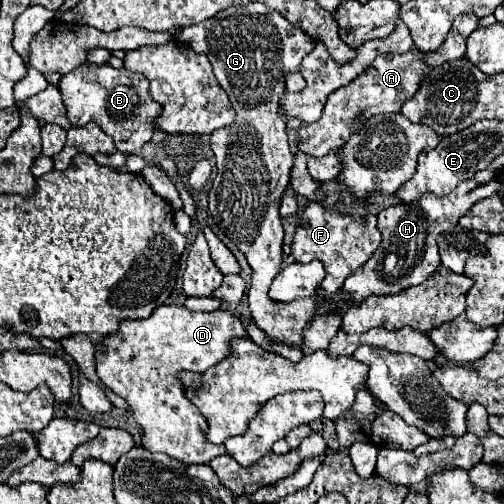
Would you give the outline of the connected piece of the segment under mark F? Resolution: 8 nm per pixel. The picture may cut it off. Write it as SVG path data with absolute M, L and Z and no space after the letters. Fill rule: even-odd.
M309 202L295 232L293 258L295 262L301 264L307 264L311 260L321 260L327 272L325 280L321 282L321 288L327 294L331 294L341 288L341 282L345 282L345 278L353 270L357 270L371 258L371 254L377 250L377 244L381 244L377 216L343 216L337 212L325 212L321 204Z

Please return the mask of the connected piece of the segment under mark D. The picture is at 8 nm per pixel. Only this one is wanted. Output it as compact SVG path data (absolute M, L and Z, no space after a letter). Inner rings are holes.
M163 304L153 310L147 320L121 322L115 334L105 336L105 352L97 350L97 374L101 382L127 402L129 414L143 428L141 444L149 452L165 452L185 464L209 464L213 458L225 454L225 446L215 446L205 438L205 418L186 398L181 383L177 380L179 370L205 372L217 362L225 360L235 338L247 338L247 332L237 316L227 310L215 312L191 312L181 304Z

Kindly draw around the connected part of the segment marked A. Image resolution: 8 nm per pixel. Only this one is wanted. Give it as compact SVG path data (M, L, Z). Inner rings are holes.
M475 14L459 16L453 22L445 42L435 52L423 54L423 52L411 48L409 54L381 54L381 56L377 56L373 60L371 68L365 70L359 78L355 78L347 86L339 88L337 92L329 94L321 120L317 120L313 124L305 124L305 126L299 128L297 148L301 152L305 152L307 156L321 158L321 156L329 154L331 150L337 150L339 146L343 146L349 140L349 134L361 130L361 126L353 122L355 116L363 114L367 118L367 116L375 116L375 114L399 112L403 102L413 98L413 94L419 90L425 74L429 74L433 68L441 66L443 62L451 62L451 60L457 60L457 58L465 56L465 40L477 28L477 22L479 20L477 20Z

